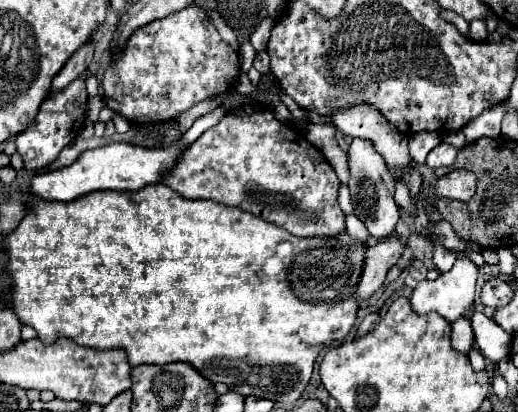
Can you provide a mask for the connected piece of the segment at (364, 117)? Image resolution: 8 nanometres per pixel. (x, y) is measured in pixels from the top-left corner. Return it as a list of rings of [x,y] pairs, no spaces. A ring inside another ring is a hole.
[[[356,105],[346,107],[344,111],[332,111],[330,121],[348,137],[370,139],[390,167],[412,167],[406,135],[392,127],[392,123],[388,123],[374,107]]]

